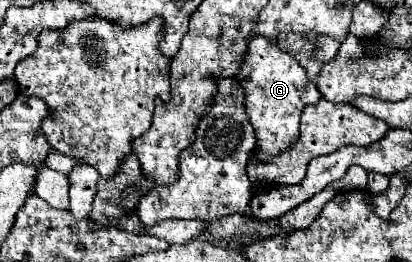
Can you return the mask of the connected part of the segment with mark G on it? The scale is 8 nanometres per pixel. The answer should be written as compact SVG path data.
M260 35L248 43L248 53L238 73L238 81L246 93L246 113L256 131L254 157L270 161L296 143L302 109L308 103L316 103L316 99L322 95L316 91L316 85L306 77L306 71L300 67L300 63L296 63L296 59L282 53L274 41Z

